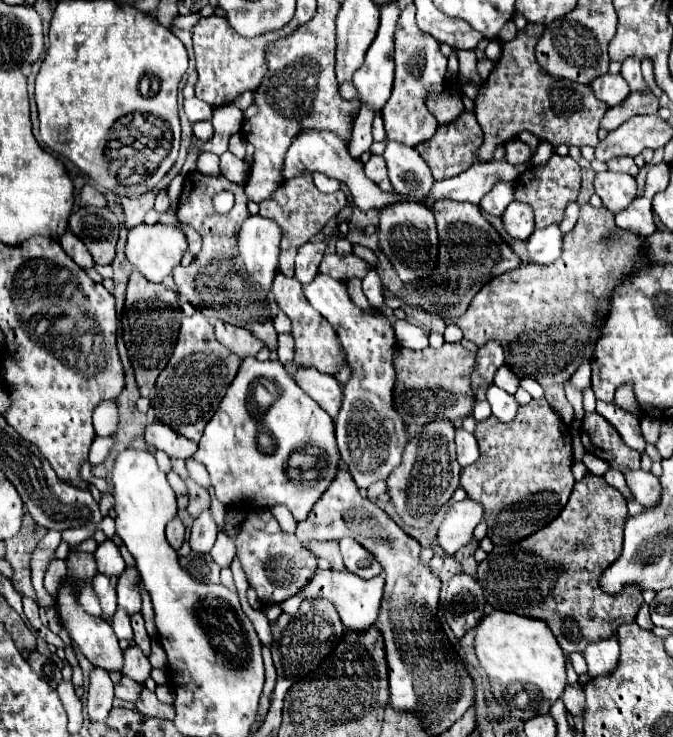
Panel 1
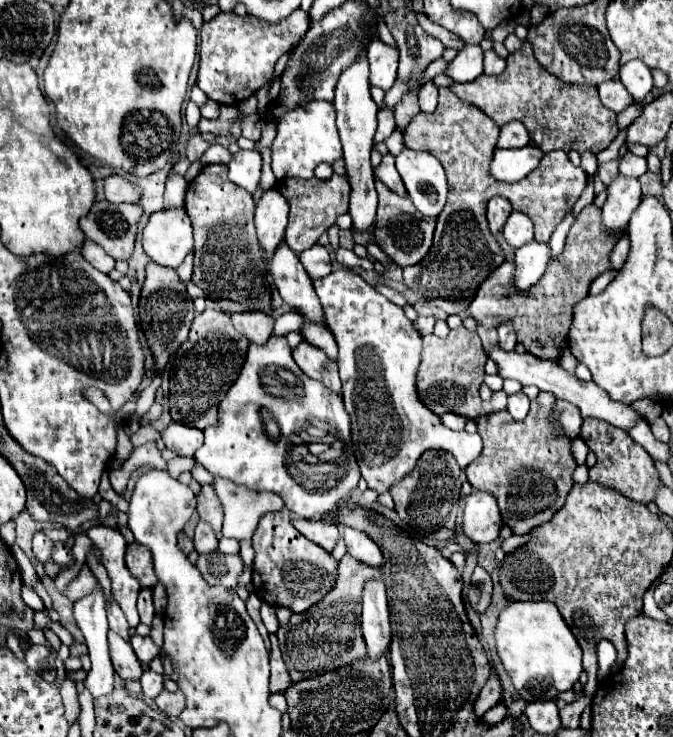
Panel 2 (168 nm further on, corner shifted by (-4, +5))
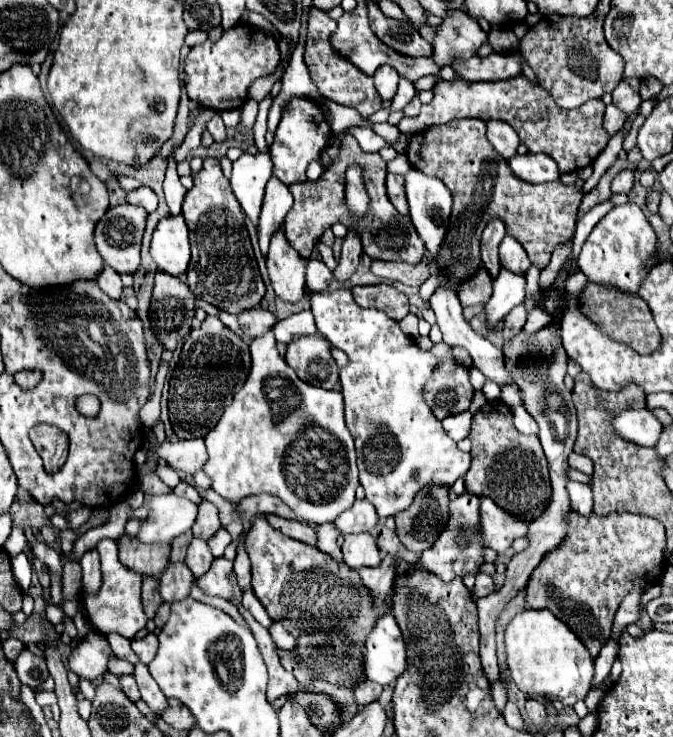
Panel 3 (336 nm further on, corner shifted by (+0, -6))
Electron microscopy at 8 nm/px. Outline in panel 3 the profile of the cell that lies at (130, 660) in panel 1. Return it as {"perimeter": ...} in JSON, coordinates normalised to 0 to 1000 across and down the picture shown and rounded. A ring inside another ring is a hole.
{"perimeter":[[[220,859],[211,867],[196,867],[196,881],[208,891],[208,897],[220,902],[235,883],[235,864],[229,859]]]}

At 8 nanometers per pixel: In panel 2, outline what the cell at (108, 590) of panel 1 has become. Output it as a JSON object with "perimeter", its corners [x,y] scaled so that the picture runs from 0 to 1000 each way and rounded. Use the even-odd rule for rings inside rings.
{"perimeter":[[[166,811],[166,814],[158,814],[158,833],[160,833],[160,847],[163,847],[163,852],[166,852],[169,858],[175,858],[178,863],[184,863],[184,868],[190,868],[190,866],[193,866],[193,860],[190,860],[193,849],[190,849],[190,844],[187,844],[187,839],[184,839],[181,825],[172,820],[169,811]]]}

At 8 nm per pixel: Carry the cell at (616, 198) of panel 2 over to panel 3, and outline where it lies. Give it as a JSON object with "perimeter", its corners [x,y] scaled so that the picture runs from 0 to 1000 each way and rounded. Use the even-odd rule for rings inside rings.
{"perimeter":[[[942,275],[912,281],[877,316],[865,343],[859,349],[859,365],[871,373],[877,384],[912,389],[924,398],[948,398],[954,381],[960,379],[960,354],[975,346],[975,316],[954,284]]]}

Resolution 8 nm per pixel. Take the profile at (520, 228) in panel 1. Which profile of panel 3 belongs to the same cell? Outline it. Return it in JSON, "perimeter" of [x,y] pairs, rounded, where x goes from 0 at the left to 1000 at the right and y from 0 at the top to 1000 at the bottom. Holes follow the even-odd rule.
{"perimeter":[[[752,319],[743,330],[743,360],[746,365],[773,370],[773,373],[788,365],[788,351],[779,335],[773,335],[773,330],[767,330],[758,319]]]}

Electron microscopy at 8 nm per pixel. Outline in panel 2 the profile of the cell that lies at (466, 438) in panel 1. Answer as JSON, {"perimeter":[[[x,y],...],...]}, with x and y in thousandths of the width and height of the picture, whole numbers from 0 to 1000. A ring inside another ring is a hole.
{"perimeter":[[[505,364],[467,380],[467,393],[478,410],[484,442],[505,472],[508,540],[523,570],[526,619],[547,662],[562,670],[577,668],[582,657],[615,635],[624,613],[636,608],[672,613],[684,635],[707,624],[716,611],[713,592],[660,581],[654,567],[618,543],[618,499],[624,494],[627,459],[615,450],[597,418],[562,399],[520,364]]]}

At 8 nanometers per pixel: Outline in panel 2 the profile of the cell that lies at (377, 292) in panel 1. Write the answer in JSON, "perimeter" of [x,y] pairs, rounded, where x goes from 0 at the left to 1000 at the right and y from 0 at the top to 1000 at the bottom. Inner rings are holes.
{"perimeter":[[[502,336],[499,339],[499,353],[508,358],[508,361],[517,361],[517,364],[541,364],[541,366],[556,366],[556,358],[547,353],[547,350],[532,350],[526,342],[517,342],[514,336]]]}

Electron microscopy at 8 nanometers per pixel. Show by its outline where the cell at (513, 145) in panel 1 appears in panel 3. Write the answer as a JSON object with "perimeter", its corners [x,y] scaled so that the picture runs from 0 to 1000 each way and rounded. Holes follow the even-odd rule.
{"perimeter":[[[722,164],[722,186],[731,194],[731,199],[749,216],[758,216],[758,213],[767,210],[773,189],[770,189],[767,178],[761,178],[761,172],[755,172],[755,167],[749,167],[749,164]]]}

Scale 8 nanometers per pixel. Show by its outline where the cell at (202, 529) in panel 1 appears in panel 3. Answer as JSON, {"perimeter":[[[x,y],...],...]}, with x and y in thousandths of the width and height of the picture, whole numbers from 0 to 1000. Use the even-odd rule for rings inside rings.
{"perimeter":[[[285,731],[282,742],[279,742],[279,753],[273,758],[273,764],[282,769],[285,780],[294,786],[303,777],[309,777],[315,761],[318,761],[318,756],[309,745],[309,737],[303,731]]]}

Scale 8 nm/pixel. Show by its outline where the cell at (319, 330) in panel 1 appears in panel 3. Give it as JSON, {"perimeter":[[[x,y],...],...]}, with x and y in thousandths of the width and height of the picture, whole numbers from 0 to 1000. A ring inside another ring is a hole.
{"perimeter":[[[413,311],[401,324],[401,341],[395,351],[401,381],[413,403],[431,411],[449,406],[455,395],[455,384],[452,384],[455,360],[458,351],[449,351],[428,330],[422,311]]]}

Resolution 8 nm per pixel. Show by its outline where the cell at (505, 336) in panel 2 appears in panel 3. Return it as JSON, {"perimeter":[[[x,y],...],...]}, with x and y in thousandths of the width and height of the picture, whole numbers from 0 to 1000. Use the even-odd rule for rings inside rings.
{"perimeter":[[[773,411],[773,414],[767,414],[755,427],[752,427],[752,433],[749,433],[749,449],[746,449],[746,455],[749,455],[749,460],[755,463],[755,460],[761,460],[761,455],[770,455],[773,449],[776,449],[776,444],[779,444],[779,438],[782,438],[782,417],[779,417],[779,411]]]}

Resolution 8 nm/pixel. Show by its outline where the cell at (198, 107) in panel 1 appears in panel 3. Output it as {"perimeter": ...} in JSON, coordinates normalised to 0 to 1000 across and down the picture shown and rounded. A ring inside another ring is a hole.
{"perimeter":[[[321,153],[321,156],[315,159],[315,164],[309,167],[309,178],[312,178],[312,183],[318,186],[321,194],[333,194],[333,191],[336,191],[336,172],[333,172],[333,167],[330,167],[327,153]]]}

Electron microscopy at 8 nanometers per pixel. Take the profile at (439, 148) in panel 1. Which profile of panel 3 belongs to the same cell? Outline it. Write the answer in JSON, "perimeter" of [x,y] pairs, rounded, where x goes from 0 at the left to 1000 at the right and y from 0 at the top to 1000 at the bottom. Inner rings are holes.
{"perimeter":[[[681,161],[663,170],[651,170],[651,172],[639,172],[630,178],[624,194],[633,197],[633,210],[618,210],[618,183],[612,183],[609,194],[606,194],[606,216],[612,221],[612,227],[624,229],[633,237],[651,240],[663,248],[663,254],[672,259],[675,267],[675,281],[672,281],[672,297],[669,297],[669,311],[660,327],[660,335],[648,351],[648,360],[669,365],[669,387],[681,387],[686,379],[698,376],[698,370],[704,370],[713,362],[713,319],[722,308],[725,300],[731,300],[734,294],[749,300],[752,305],[752,316],[761,319],[767,327],[773,327],[773,332],[779,332],[788,354],[793,362],[808,365],[817,357],[820,341],[826,332],[841,330],[847,322],[853,322],[856,313],[856,286],[859,278],[865,273],[865,259],[859,259],[856,254],[844,254],[835,246],[823,246],[823,248],[805,248],[805,251],[793,251],[793,248],[782,248],[776,243],[770,243],[758,227],[752,227],[752,216],[746,210],[737,208],[737,202],[725,194],[722,189],[722,167],[713,161]],[[764,254],[773,254],[773,259],[767,259]]]}

